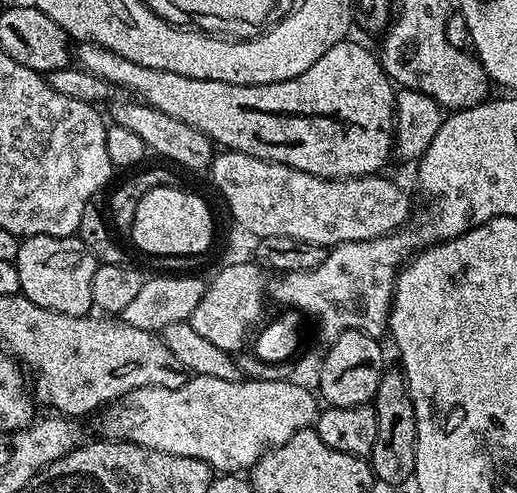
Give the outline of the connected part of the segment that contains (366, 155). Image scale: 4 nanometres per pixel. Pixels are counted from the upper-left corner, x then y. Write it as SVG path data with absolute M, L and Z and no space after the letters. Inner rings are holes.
M345 38L342 42L330 46L330 50L326 50L326 54L322 54L322 58L318 58L318 62L314 62L314 66L310 66L310 70L306 70L303 74L298 74L298 78L290 78L286 82L274 82L273 84L231 84L230 82L214 82L213 80L203 80L202 78L186 78L178 74L170 74L166 70L150 70L146 66L138 66L138 62L130 62L130 58L122 58L118 54L114 54L114 50L106 50L97 44L81 43L75 49L74 56L78 61L79 67L86 69L90 74L94 74L114 86L124 86L126 89L140 94L141 96L139 97L143 100L143 103L149 104L154 110L162 110L162 114L170 114L170 118L174 118L178 122L186 122L186 126L194 126L199 132L206 134L213 145L219 146L221 149L250 154L254 158L269 160L275 164L285 164L291 168L302 170L306 174L314 174L322 178L330 178L331 180L345 180L346 178L377 175L383 169L380 167L388 159L393 159L394 121L396 119L396 92L394 91L394 85L384 72L377 53L373 49L371 52L370 49L363 48L358 41L352 39Z

